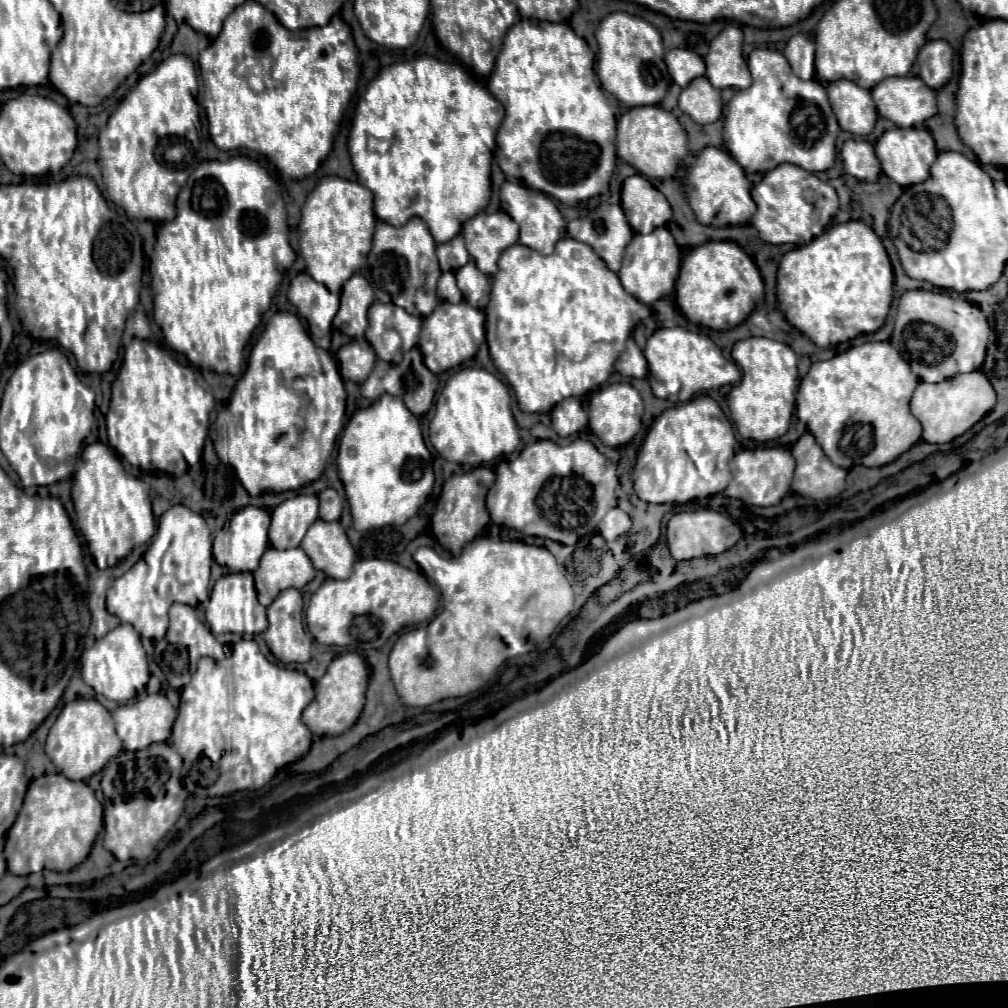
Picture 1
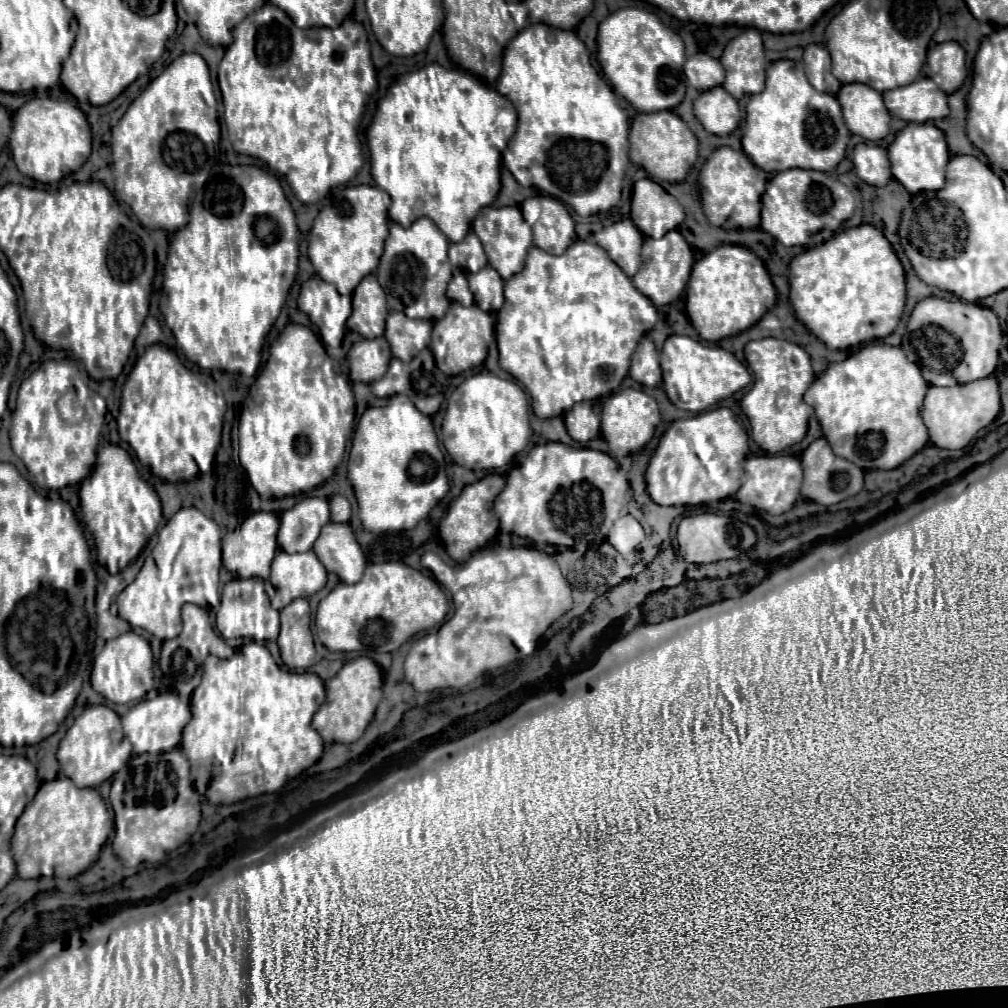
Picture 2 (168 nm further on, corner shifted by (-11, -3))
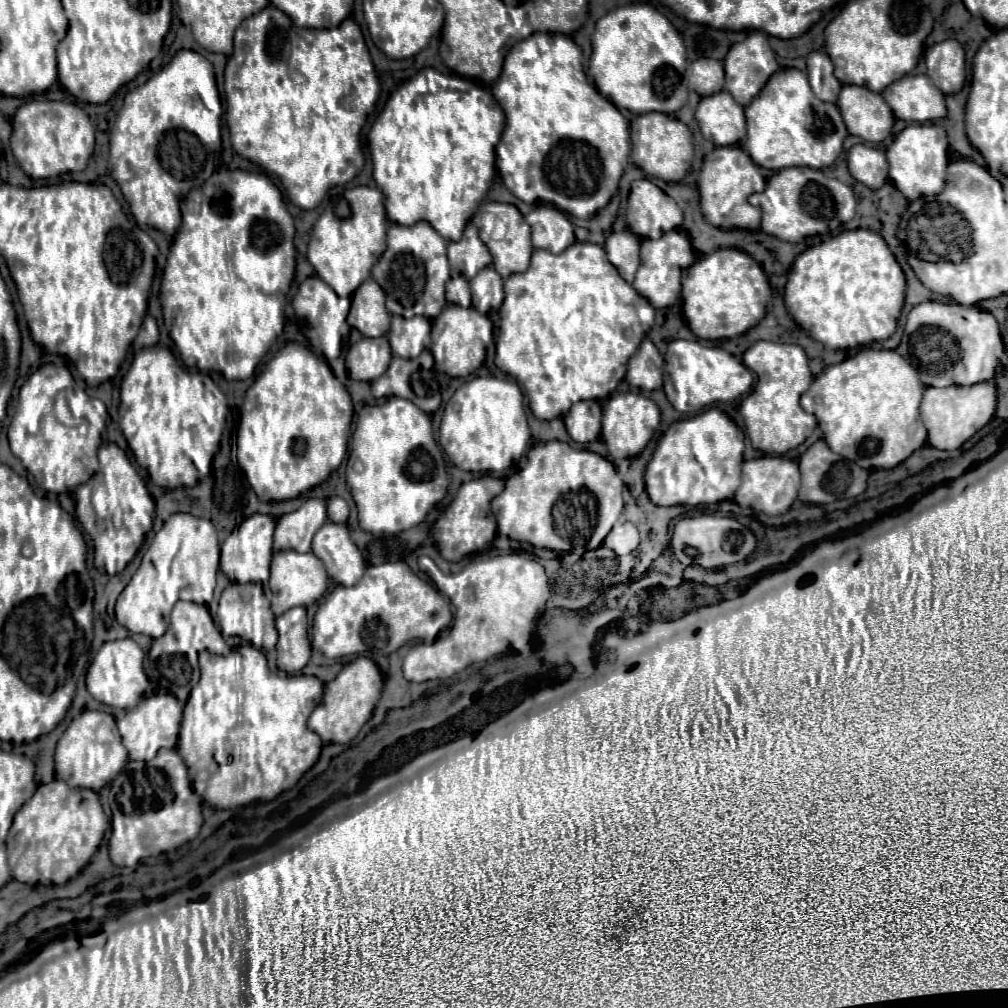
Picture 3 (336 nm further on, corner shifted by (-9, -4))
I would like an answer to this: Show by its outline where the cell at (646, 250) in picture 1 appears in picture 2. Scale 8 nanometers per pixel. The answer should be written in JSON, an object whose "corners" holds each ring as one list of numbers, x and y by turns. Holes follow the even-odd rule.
{"corners":[[676,226,674,230,670,230,660,240,654,240,650,236,644,236,642,266,640,266,638,274,632,278,632,282,656,306,666,306,666,304,670,304,670,302,674,302,674,300,678,300,682,296,682,292,686,288,686,282,690,278,693,264,692,249,688,246,688,242,682,238,679,226]]}

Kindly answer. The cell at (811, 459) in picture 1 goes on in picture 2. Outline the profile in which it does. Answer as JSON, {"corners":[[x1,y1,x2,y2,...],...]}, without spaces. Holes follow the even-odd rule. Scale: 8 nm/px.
{"corners":[[824,438,814,440,802,454,802,466,804,466,804,488,802,496,808,500,814,500,818,504,838,504,862,490,862,476,864,472,854,466,852,462,838,458],[834,474,848,474,850,480,844,488,834,490,832,488,832,476]]}

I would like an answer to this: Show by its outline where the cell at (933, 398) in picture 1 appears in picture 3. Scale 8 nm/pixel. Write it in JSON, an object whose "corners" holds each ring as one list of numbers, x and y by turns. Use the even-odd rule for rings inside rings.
{"corners":[[984,381,970,387,928,387,920,403,920,417,928,429,928,443,942,451,954,451,980,431,996,411,996,383]]}

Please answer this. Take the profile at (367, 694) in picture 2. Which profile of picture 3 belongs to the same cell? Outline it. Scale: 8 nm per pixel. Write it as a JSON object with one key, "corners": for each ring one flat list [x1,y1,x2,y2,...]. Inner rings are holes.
{"corners":[[358,657,348,663,334,681,326,683,324,699,308,719,308,727,320,735,324,743,350,743,362,725,372,715,382,693,382,673,378,665,368,657]]}

